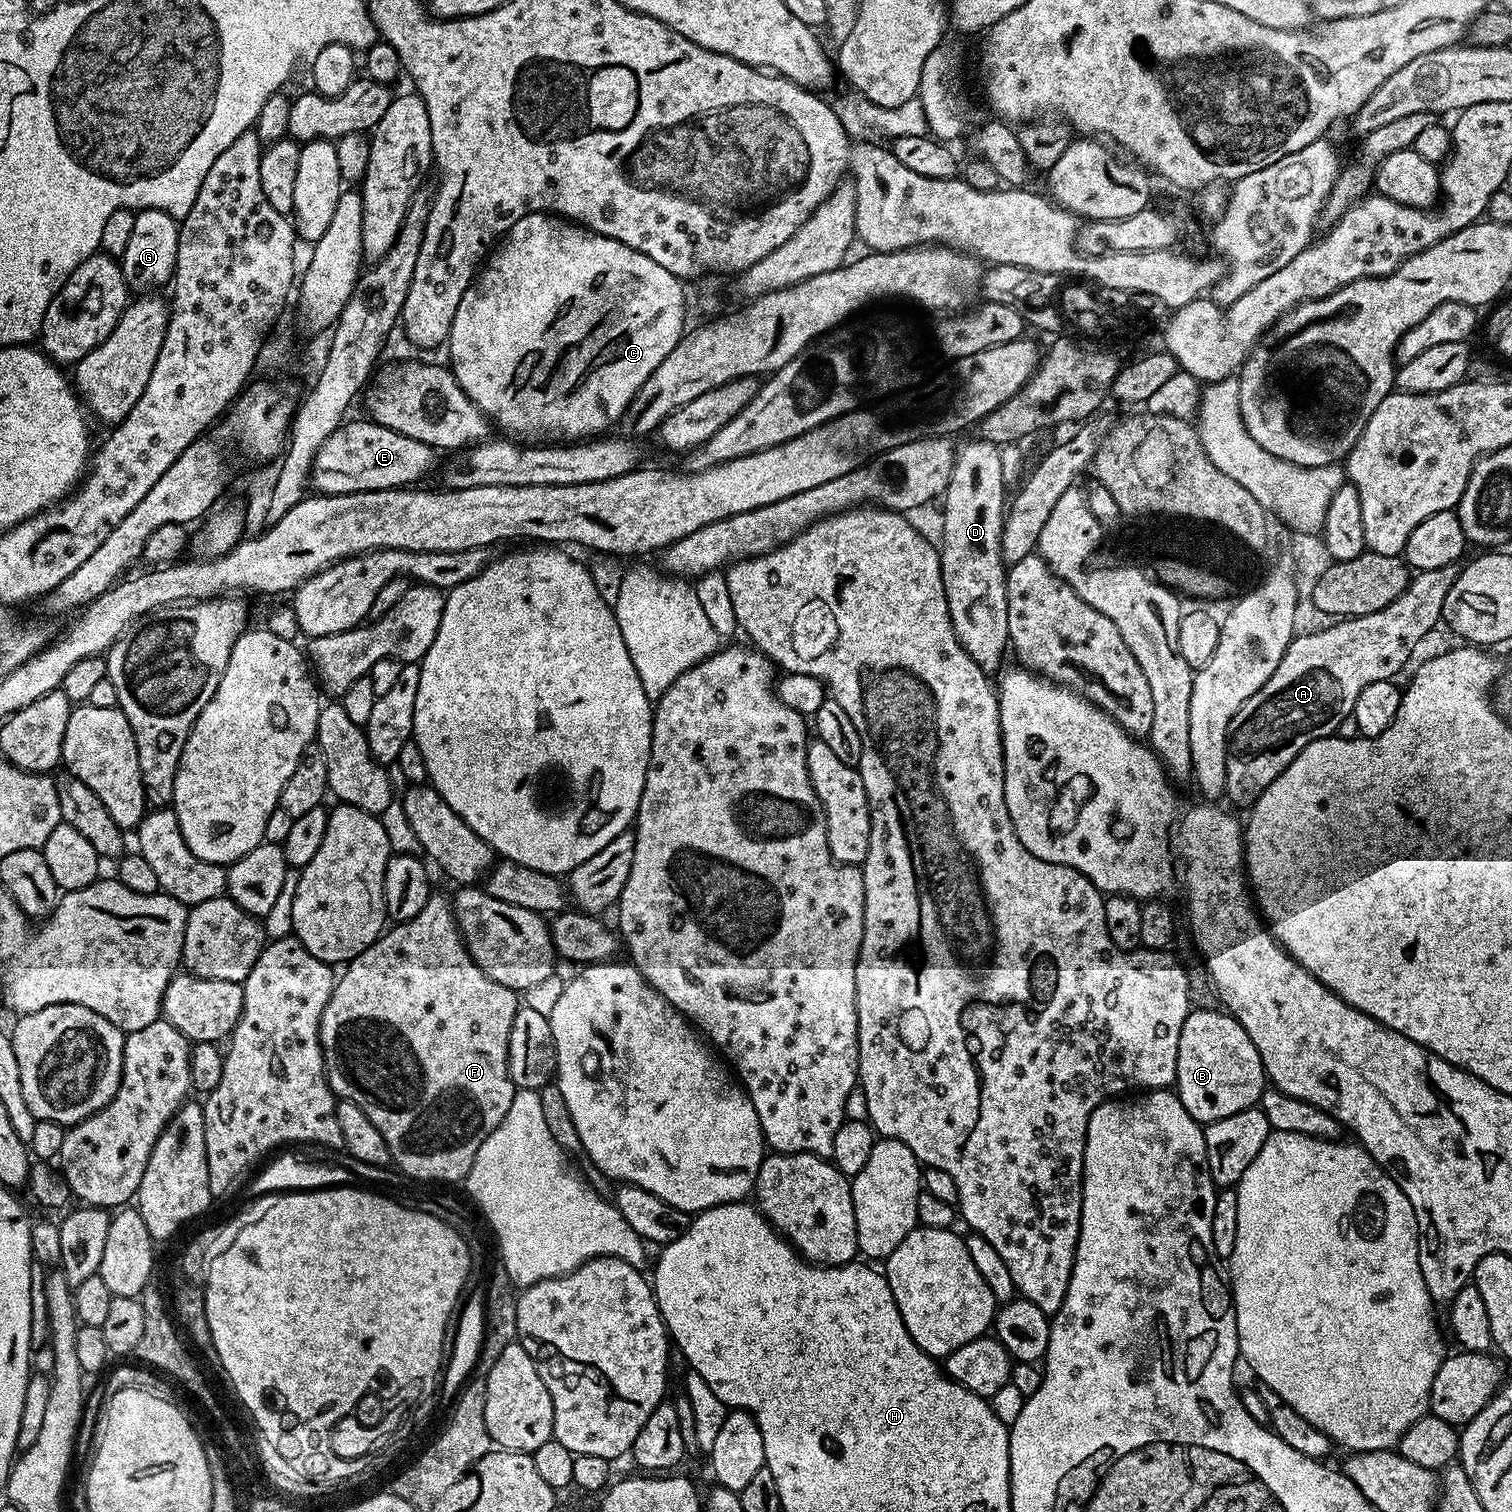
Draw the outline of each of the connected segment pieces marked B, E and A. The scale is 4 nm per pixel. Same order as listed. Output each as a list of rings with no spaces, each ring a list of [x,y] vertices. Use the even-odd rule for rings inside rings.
[[[1193,1007],[1186,1022],[1182,1022],[1182,1034],[1178,1038],[1178,1070],[1174,1085],[1174,1091],[1188,1113],[1202,1126],[1213,1124],[1222,1118],[1230,1118],[1230,1114],[1259,1105],[1265,1087],[1262,1058],[1258,1050],[1254,1050],[1254,1042],[1250,1042],[1250,1034],[1246,1034],[1242,1025],[1223,1010],[1215,1012],[1212,1008]]]
[[[349,419],[322,442],[312,460],[311,468],[317,493],[341,496],[355,492],[416,486],[435,466],[437,453],[429,444],[406,438],[406,434],[398,434],[371,419],[363,419]]]
[[[1456,564],[1442,566],[1438,570],[1416,572],[1409,579],[1408,589],[1390,606],[1378,610],[1374,614],[1340,618],[1329,628],[1321,632],[1308,632],[1305,636],[1293,635],[1288,643],[1286,654],[1282,654],[1282,662],[1278,662],[1278,670],[1266,678],[1262,690],[1254,694],[1234,714],[1228,727],[1228,749],[1226,750],[1226,796],[1236,804],[1251,806],[1256,799],[1294,762],[1294,758],[1305,746],[1315,740],[1341,731],[1340,723],[1347,721],[1354,710],[1354,702],[1358,702],[1358,694],[1370,686],[1370,682],[1382,682],[1399,677],[1404,663],[1412,656],[1412,651],[1424,640],[1424,635],[1437,623],[1441,623],[1444,614],[1444,603],[1450,586],[1456,581],[1458,568]]]

